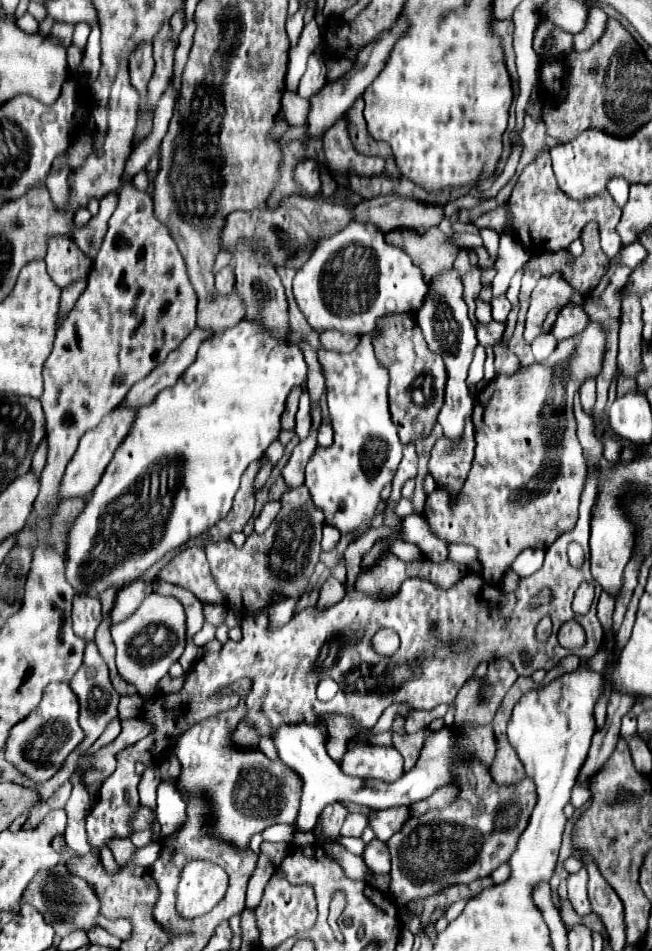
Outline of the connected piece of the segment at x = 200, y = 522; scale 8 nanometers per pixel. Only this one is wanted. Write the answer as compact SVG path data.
M244 319L238 325L222 331L220 335L212 335L210 339L206 339L206 343L202 343L202 347L198 349L198 359L182 373L182 379L178 379L178 383L174 387L160 391L156 395L154 403L150 403L148 407L140 407L136 411L136 419L130 427L130 433L124 437L124 441L114 451L114 457L112 457L110 465L106 467L100 483L94 487L92 497L86 501L84 511L70 525L68 535L66 535L66 579L74 587L74 591L78 595L92 593L94 597L98 597L110 585L122 587L124 583L140 579L140 575L144 575L146 569L150 569L156 561L160 561L168 551L180 549L184 543L188 543L194 537L200 537L210 527L214 527L220 519L224 519L228 515L228 511L232 509L232 499L238 491L240 477L242 477L244 469L252 461L262 459L264 451L270 447L270 443L276 441L278 431L280 431L280 415L284 411L284 401L286 401L290 389L294 385L304 383L306 379L308 379L308 363L304 361L304 353L298 345L294 345L294 343L282 345L282 343L270 339L268 335L262 335L254 323L248 323Z

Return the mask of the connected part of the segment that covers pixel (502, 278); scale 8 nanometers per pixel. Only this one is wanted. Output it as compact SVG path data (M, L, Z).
M510 229L500 235L500 249L498 249L498 261L494 267L498 269L498 275L492 281L492 295L504 295L508 291L512 275L530 259L530 255L524 251L524 247L512 237Z

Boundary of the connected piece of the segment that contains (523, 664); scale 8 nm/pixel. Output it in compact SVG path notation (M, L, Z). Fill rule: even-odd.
M588 463L588 479L586 479L586 487L582 491L582 499L580 499L580 517L578 523L574 527L574 531L568 531L566 535L560 535L554 545L550 545L546 549L546 561L542 565L540 571L536 571L534 575L526 577L520 581L520 587L514 593L504 595L498 587L486 585L478 575L466 575L462 577L452 589L444 591L434 587L432 583L424 581L424 579L406 579L398 591L398 595L394 595L392 599L380 601L380 599L370 599L358 591L352 591L350 595L346 595L340 603L336 603L334 607L328 609L320 609L320 607L306 607L302 613L298 613L296 617L290 619L290 623L286 623L284 627L276 629L276 631L268 631L268 619L266 615L254 613L242 619L242 639L238 643L226 643L222 645L220 651L216 653L204 653L204 657L190 669L186 683L180 691L176 693L168 693L168 695L158 695L154 699L150 699L148 703L144 703L144 713L142 719L146 723L152 725L150 735L146 735L144 739L140 739L134 745L124 747L122 751L118 751L116 761L118 767L116 771L104 779L100 791L98 791L98 801L94 803L92 811L86 817L86 833L88 833L88 843L92 847L106 847L106 843L110 839L130 839L134 829L130 827L130 821L134 817L134 811L140 807L140 797L138 797L138 785L142 781L142 775L136 773L136 761L144 761L144 767L156 767L160 765L160 759L154 751L156 743L176 743L178 735L182 735L182 731L186 731L186 727L190 727L190 723L200 723L202 719L210 717L210 715L218 715L222 711L228 709L236 709L240 699L238 697L222 697L222 699L214 699L212 691L218 691L220 687L228 685L230 681L238 679L238 677L252 677L252 691L246 697L246 717L236 725L236 729L232 731L232 739L238 745L246 745L246 747L254 747L258 745L260 737L272 737L272 733L280 727L280 723L310 723L314 727L322 727L326 731L326 743L330 739L328 735L328 725L318 723L318 715L324 713L340 713L340 715L348 715L352 717L358 725L362 727L374 727L378 717L384 713L386 707L394 705L394 703L410 703L414 709L434 709L440 703L450 703L456 693L460 691L460 687L474 675L476 667L482 661L488 661L490 657L506 657L512 661L512 665L516 667L516 671L520 675L532 675L532 671L536 669L552 669L560 659L564 659L568 655L568 649L562 649L556 633L558 627L568 621L574 619L576 613L572 611L572 599L574 599L574 591L578 589L578 585L582 581L592 581L594 585L598 585L592 575L590 575L590 561L588 561L588 553L590 553L590 519L592 519L592 507L596 501L596 493L598 493L598 477L600 477L600 469L592 463ZM576 541L584 547L586 553L586 561L582 565L582 569L574 569L568 563L568 555L566 549L568 545ZM542 589L550 589L550 601L542 603L538 607L530 607L530 599L534 599ZM476 597L502 597L500 605L496 607L494 603L486 603L486 601L478 601ZM544 615L550 615L552 619L552 635L548 637L548 641L540 641L536 637L536 625L540 623L540 619ZM430 621L438 621L440 623L440 637L436 641L430 641L428 637L428 625ZM380 627L390 627L400 635L400 649L392 655L392 657L378 657L372 649L370 649L370 637L380 629ZM324 675L332 677L338 683L338 693L334 699L330 701L320 701L316 699L316 687L318 681L324 679Z

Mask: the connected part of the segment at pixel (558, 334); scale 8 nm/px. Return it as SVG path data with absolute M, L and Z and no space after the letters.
M568 303L566 307L562 307L562 311L558 313L556 317L556 323L552 327L552 335L556 339L566 339L570 335L576 335L580 331L584 331L584 327L588 325L590 317L588 313L584 311L584 305L574 305L574 303Z

